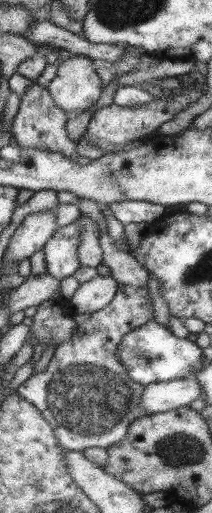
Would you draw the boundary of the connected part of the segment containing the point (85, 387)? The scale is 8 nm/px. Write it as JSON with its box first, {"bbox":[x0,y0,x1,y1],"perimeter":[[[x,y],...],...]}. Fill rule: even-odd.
{"bbox":[16,284,153,452],"perimeter":[[[118,284],[113,299],[99,311],[94,311],[87,320],[79,323],[68,343],[55,348],[45,370],[31,375],[17,387],[16,394],[24,401],[30,402],[53,427],[54,436],[64,449],[76,452],[87,448],[108,449],[115,442],[119,443],[123,440],[123,436],[127,435],[127,428],[135,419],[144,416],[138,407],[143,386],[127,378],[126,371],[123,370],[125,363],[118,361],[116,350],[118,343],[127,333],[151,320],[153,320],[153,308],[147,287]]]}

